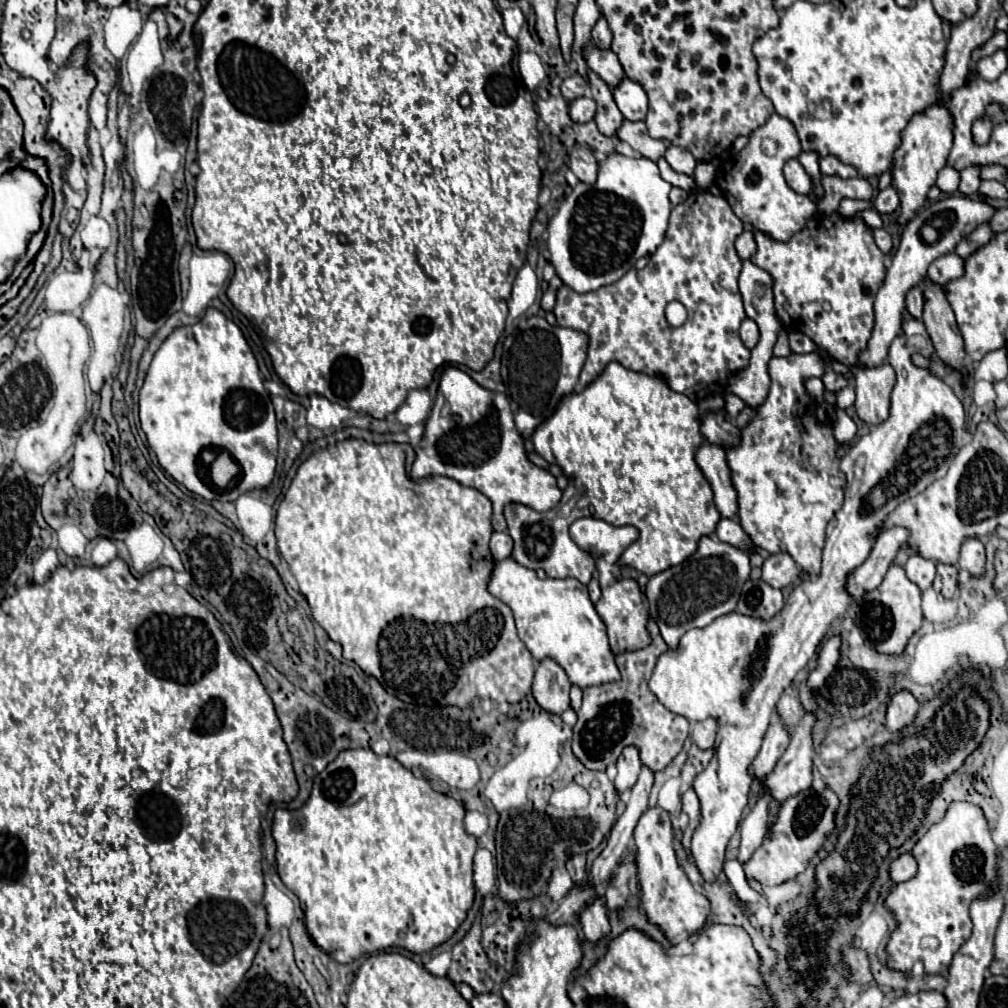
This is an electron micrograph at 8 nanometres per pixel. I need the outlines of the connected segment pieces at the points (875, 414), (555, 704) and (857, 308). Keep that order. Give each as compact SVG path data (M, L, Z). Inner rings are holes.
M887 363L875 369L853 367L853 377L859 419L869 425L883 423L889 417L889 397L896 382L895 371Z
M545 659L537 665L531 693L541 709L549 713L557 713L557 715L567 711L569 689L571 689L571 683L565 671L553 659Z
M839 213L829 217L817 215L807 221L807 227L793 235L789 241L775 241L769 235L755 231L757 253L751 261L765 269L773 277L773 293L775 293L775 309L787 331L801 331L817 347L827 353L831 359L843 365L855 365L857 353L867 347L867 341L873 331L873 301L885 279L885 255L873 241L871 227L867 227L861 219L849 219ZM823 303L831 305L831 311L823 309Z

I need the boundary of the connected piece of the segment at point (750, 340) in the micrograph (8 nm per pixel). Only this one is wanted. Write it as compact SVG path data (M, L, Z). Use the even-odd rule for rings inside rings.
M743 319L741 323L741 329L739 329L739 335L741 335L741 341L747 349L753 349L759 341L759 329L757 329L757 323L753 319Z

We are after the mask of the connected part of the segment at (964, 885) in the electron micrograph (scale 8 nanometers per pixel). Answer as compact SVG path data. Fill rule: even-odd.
M955 801L945 811L945 817L931 825L927 833L915 843L911 849L911 855L917 861L917 875L905 883L895 883L885 897L883 905L893 913L897 927L891 933L887 941L887 967L905 973L911 977L911 967L915 961L923 961L925 975L937 975L949 969L949 963L955 955L955 951L969 939L972 934L972 921L969 916L969 907L979 897L989 897L995 893L995 887L999 883L999 849L991 839L991 831L987 825L987 819L981 811L981 807L967 803L967 801ZM923 935L935 935L939 939L937 951L921 949L919 941Z

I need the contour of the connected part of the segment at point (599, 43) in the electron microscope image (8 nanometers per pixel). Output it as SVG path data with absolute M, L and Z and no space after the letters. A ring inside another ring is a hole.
M603 17L593 27L593 45L599 49L609 49L609 45L611 45L611 31Z

